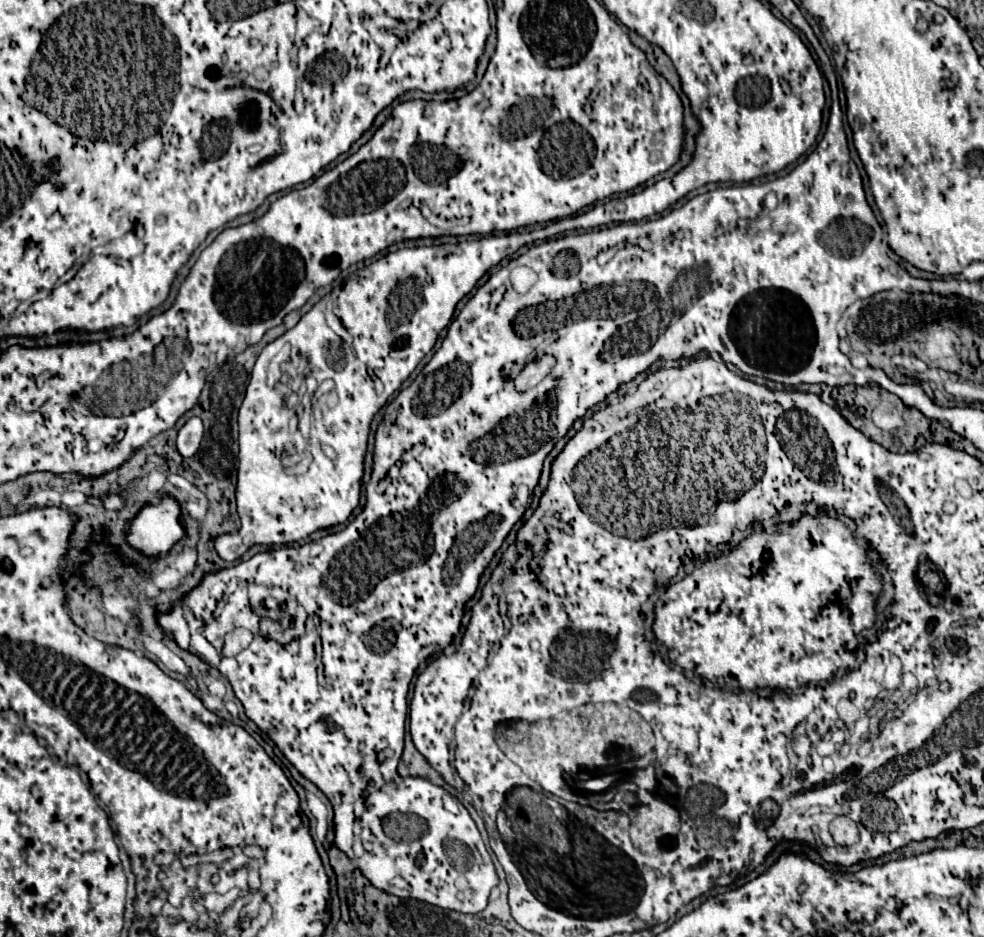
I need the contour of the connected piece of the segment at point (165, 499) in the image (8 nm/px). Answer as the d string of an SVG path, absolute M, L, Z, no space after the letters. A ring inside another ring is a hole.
M162 496L156 504L146 504L130 520L124 540L148 558L166 556L170 548L186 536L180 502L174 496Z

